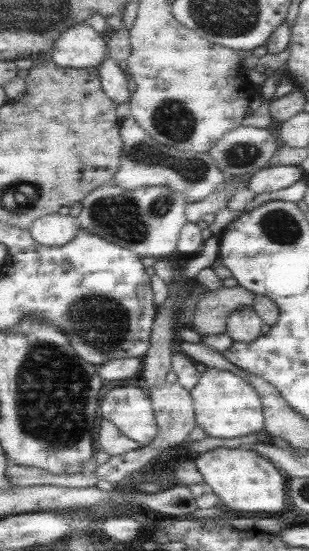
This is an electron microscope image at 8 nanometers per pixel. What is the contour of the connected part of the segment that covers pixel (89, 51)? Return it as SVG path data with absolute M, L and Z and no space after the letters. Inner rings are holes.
M85 22L69 28L51 51L51 60L61 68L100 70L111 58L109 40Z

